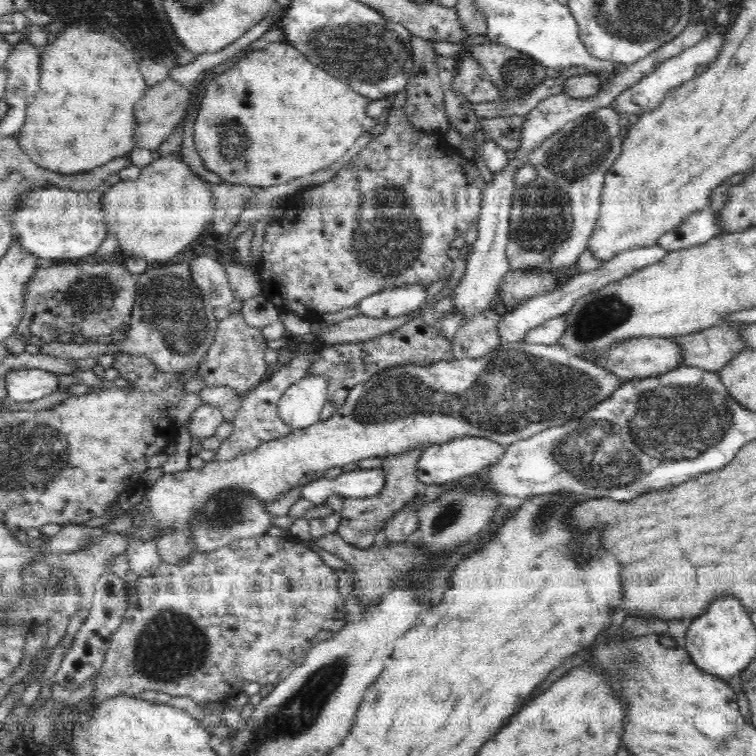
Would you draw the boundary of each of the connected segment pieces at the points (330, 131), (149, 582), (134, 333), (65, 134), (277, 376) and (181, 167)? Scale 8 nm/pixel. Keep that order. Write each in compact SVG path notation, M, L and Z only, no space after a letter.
M287 42L254 50L206 84L194 125L203 165L223 182L255 189L314 174L342 158L359 136L370 100L314 66Z
M268 534L258 535L229 542L228 546L220 547L207 553L194 553L186 560L178 564L162 562L153 575L137 577L134 588L134 608L125 610L122 622L118 630L114 631L110 639L109 647L104 656L101 671L97 674L96 682L91 698L97 703L104 702L113 695L125 694L140 699L143 690L157 690L173 696L189 696L198 704L204 706L207 702L224 701L224 698L232 697L241 692L241 687L247 682L264 684L276 684L284 680L294 669L302 666L308 651L318 644L335 637L346 626L346 614L344 613L345 599L338 591L337 571L326 565L320 559L318 553L307 549L304 542L289 542L284 537L274 537Z
M180 260L180 264L172 264L172 266L153 266L152 268L134 276L136 281L137 293L134 296L133 310L127 319L130 327L128 337L120 344L112 343L102 345L99 343L62 343L52 342L41 346L42 354L48 356L56 356L56 358L70 358L70 359L85 359L113 355L118 353L127 353L130 355L142 356L150 359L155 365L156 369L162 373L184 373L191 368L198 367L201 360L204 360L210 346L214 343L215 333L219 321L213 316L213 308L206 305L197 286L193 283L190 277L189 263Z
M71 25L64 32L56 34L56 39L44 46L38 86L40 90L30 102L26 120L16 134L19 146L34 164L65 176L88 173L110 161L128 157L138 146L135 133L138 132L139 121L135 115L135 104L150 86L139 71L137 56L108 33L96 34L90 27Z
M297 344L297 347L299 350L294 353L296 356L290 359L285 366L282 366L282 368L273 367L266 380L242 396L240 410L233 420L234 429L230 436L221 443L220 449L216 451L216 457L212 461L224 461L242 454L248 454L264 445L264 442L282 438L294 431L277 416L277 406L280 397L292 384L308 376L308 370L310 370L312 362L311 353L304 345Z
M183 155L154 156L151 164L142 168L136 180L119 181L111 187L103 187L99 206L106 224L106 233L114 234L117 240L116 252L132 257L142 257L147 262L162 262L186 255L186 247L196 240L203 230L212 224L214 218L212 184L194 174L183 161Z

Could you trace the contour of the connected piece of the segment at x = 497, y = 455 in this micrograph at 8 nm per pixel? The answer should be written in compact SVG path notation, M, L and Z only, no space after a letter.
M462 437L460 440L452 441L451 444L433 445L424 450L422 456L418 458L416 475L425 485L458 482L460 478L475 476L495 465L505 453L507 453L506 447L488 438Z

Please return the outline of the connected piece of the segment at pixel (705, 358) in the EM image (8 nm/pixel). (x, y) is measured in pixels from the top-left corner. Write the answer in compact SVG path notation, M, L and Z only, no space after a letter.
M748 324L714 326L670 339L680 347L684 366L694 366L718 374L744 350L744 341L740 337L744 326Z

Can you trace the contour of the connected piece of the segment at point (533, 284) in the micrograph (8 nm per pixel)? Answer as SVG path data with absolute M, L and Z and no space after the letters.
M544 266L510 269L500 284L500 294L504 296L500 304L512 304L516 308L520 302L554 292L571 278L570 274L564 274L560 269Z

